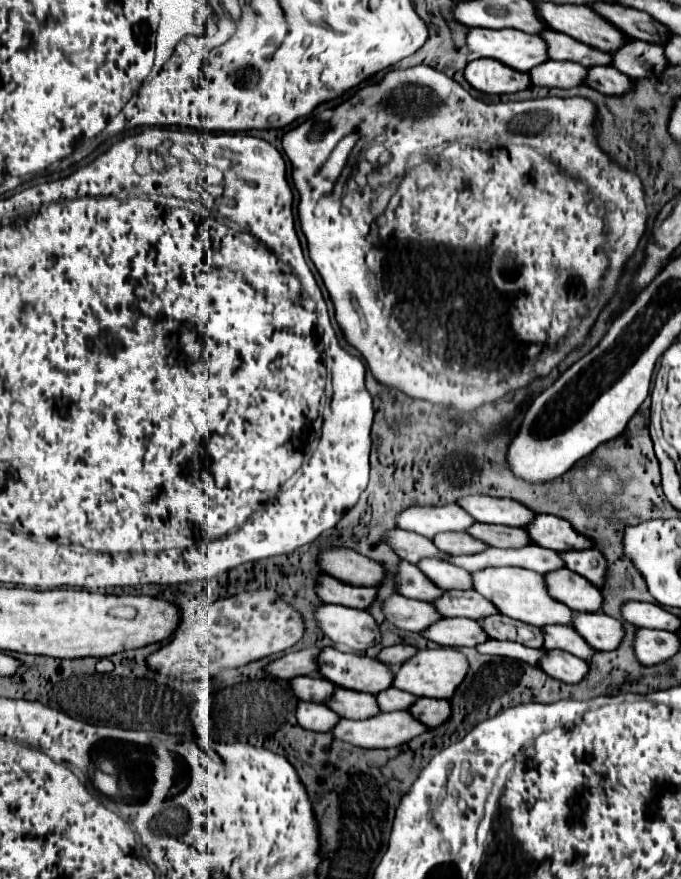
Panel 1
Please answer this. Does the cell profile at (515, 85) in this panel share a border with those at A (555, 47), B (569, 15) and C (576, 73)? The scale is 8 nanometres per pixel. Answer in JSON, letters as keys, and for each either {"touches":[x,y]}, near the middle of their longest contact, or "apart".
{"A":"apart","B":"apart","C":{"touches":[530,78]}}

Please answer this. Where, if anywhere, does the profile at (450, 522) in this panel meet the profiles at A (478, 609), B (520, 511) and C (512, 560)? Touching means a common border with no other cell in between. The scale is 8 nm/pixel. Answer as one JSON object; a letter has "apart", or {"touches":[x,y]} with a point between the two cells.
{"A":"apart","B":{"touches":[466,511]},"C":"apart"}

